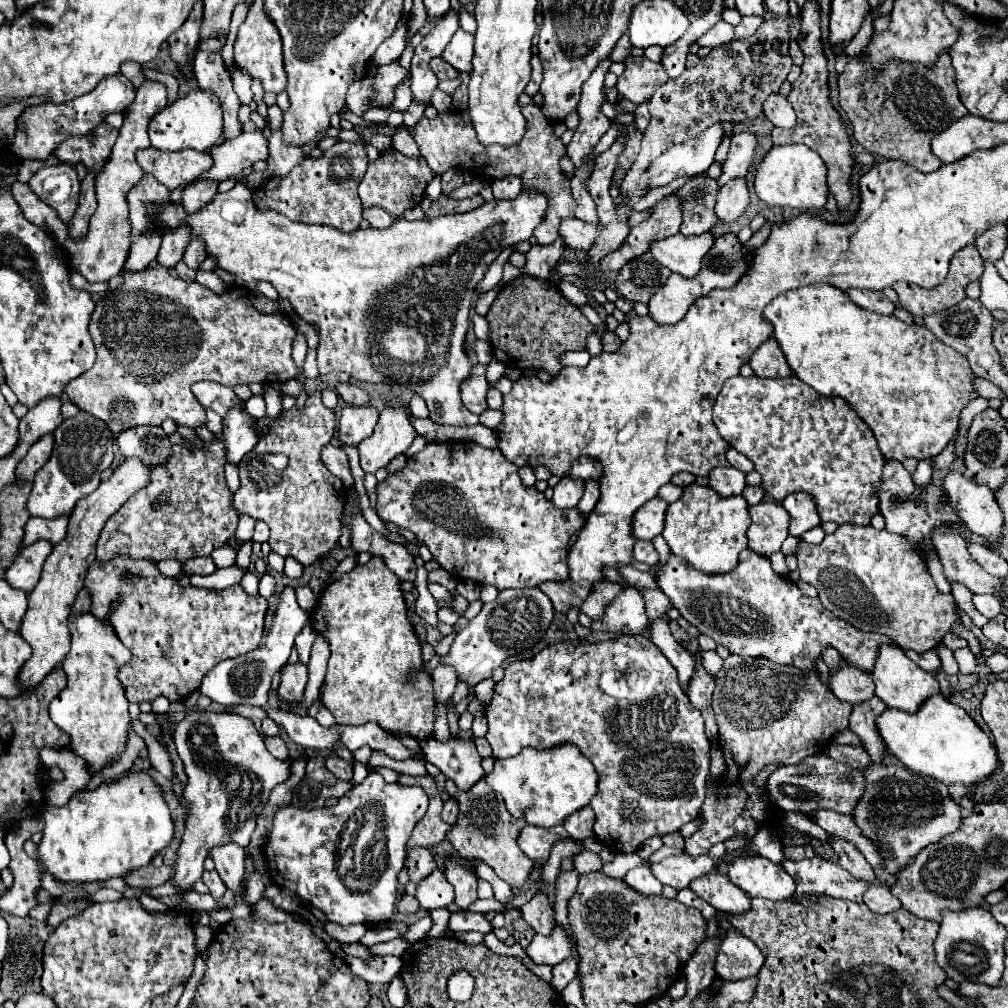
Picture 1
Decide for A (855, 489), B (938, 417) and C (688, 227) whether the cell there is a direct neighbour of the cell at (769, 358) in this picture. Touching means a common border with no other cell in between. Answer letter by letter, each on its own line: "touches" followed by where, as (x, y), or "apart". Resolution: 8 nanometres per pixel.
A: touches (773, 378)
B: touches (783, 354)
C: apart

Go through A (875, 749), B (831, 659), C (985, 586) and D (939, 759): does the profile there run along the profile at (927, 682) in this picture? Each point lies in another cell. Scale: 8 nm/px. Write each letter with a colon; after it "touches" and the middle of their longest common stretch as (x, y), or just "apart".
A: touches (882, 701)
B: apart
C: apart
D: touches (918, 708)

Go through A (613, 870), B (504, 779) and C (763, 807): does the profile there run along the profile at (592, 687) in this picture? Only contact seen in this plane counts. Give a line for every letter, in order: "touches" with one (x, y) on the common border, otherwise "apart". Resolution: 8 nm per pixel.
A: touches (626, 852)
B: touches (556, 746)
C: touches (703, 799)

